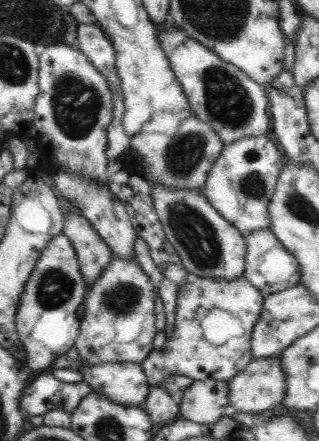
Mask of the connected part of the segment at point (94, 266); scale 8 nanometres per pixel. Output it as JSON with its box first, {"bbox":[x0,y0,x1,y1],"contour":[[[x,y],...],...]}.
{"bbox":[62,210,112,290],"contour":[[[66,210],[64,214],[64,226],[62,233],[70,239],[70,242],[73,244],[73,247],[77,252],[79,269],[87,283],[86,288],[89,290],[89,285],[95,283],[95,280],[101,277],[102,271],[104,271],[109,263],[112,262],[112,251],[101,239],[101,236],[95,231],[95,229],[93,229],[90,221],[81,214],[75,214],[75,212],[69,212]]]}

